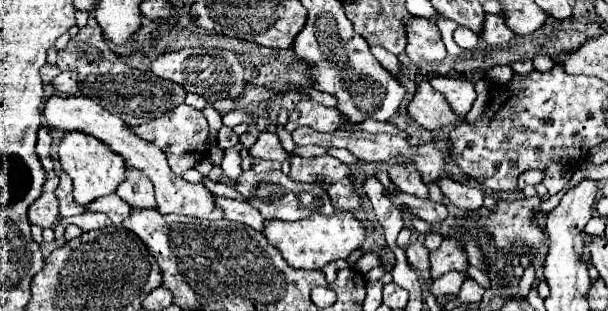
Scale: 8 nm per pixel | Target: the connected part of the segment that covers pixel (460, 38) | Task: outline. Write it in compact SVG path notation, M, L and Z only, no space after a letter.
M459 26L459 28L455 30L453 38L455 38L457 46L461 46L461 48L469 50L475 49L477 42L479 42L479 36L477 36L475 32L471 32L471 30L467 30L467 28L463 28L463 26Z

